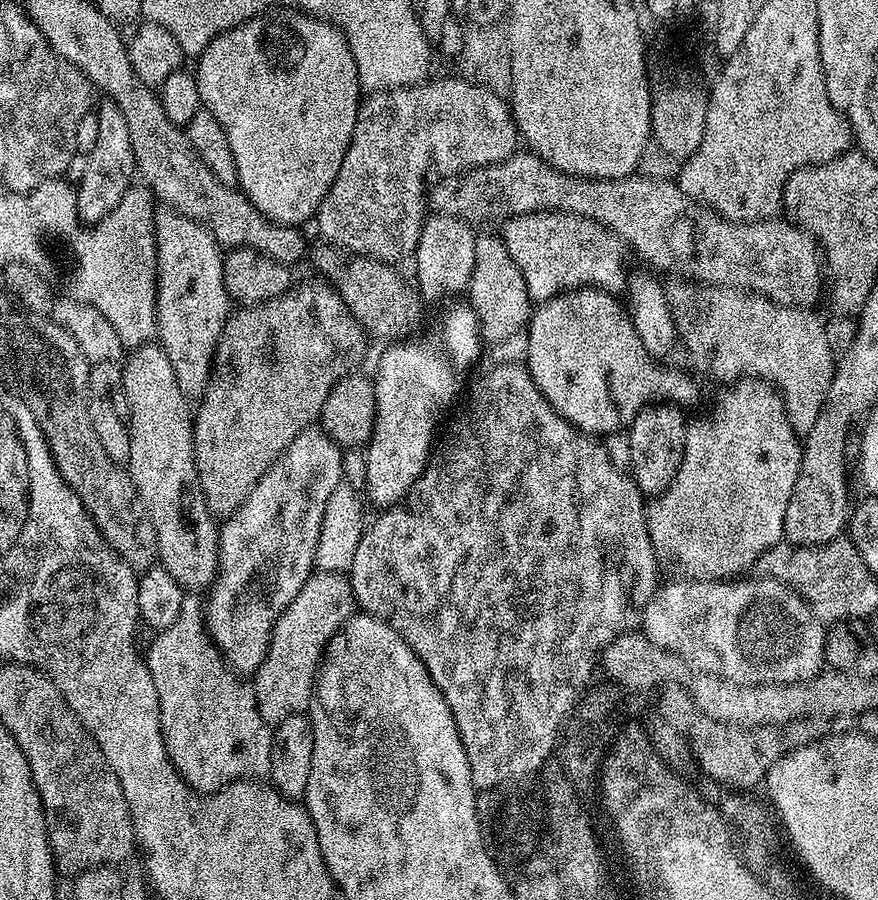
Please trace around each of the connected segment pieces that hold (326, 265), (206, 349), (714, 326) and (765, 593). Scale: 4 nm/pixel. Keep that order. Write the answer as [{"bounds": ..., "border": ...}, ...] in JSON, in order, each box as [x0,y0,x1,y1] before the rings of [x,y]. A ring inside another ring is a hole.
[{"bounds":[310,243,425,342],"border":[[[313,243],[310,260],[319,275],[331,283],[338,295],[346,302],[352,317],[359,322],[369,337],[377,336],[383,342],[396,342],[408,338],[424,320],[425,301],[411,283],[407,284],[391,263],[373,260],[371,256],[357,256],[336,244]]]},{"bounds":[154,211,230,398],"border":[[[160,211],[154,216],[158,343],[166,358],[170,358],[170,366],[174,366],[178,386],[185,397],[199,398],[213,375],[216,343],[230,315],[228,291],[224,285],[224,256],[221,245],[203,224],[178,212]]]},{"bounds":[670,286,836,434],"border":[[[719,286],[688,287],[692,288],[676,288],[670,292],[676,334],[682,346],[684,342],[685,350],[716,380],[735,382],[744,377],[767,380],[778,389],[780,399],[784,401],[784,411],[792,422],[792,429],[798,434],[807,434],[826,402],[832,375],[836,373],[832,344],[828,341],[823,322],[811,316],[811,311],[787,308],[784,304],[776,304],[752,292]]]},{"bounds":[640,577,825,685],"border":[[[766,577],[753,578],[754,580],[711,580],[708,578],[680,578],[678,582],[672,582],[666,586],[661,585],[651,601],[644,607],[641,616],[640,628],[644,636],[650,638],[652,642],[662,649],[670,650],[674,655],[690,661],[696,668],[703,672],[714,674],[716,677],[726,678],[727,681],[738,682],[740,685],[760,685],[760,684],[784,684],[808,681],[819,675],[825,667],[824,663],[824,634],[825,625],[816,620],[815,614],[809,607],[807,601],[797,595],[793,588],[777,580]]]}]

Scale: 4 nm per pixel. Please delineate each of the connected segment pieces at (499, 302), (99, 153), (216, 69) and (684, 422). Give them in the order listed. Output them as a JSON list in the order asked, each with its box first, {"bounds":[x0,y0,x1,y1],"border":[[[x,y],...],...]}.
[{"bounds":[466,235,534,341],"border":[[[477,235],[474,242],[474,274],[468,283],[466,300],[476,312],[480,334],[485,341],[506,339],[529,323],[534,302],[528,297],[526,278],[522,278],[522,270],[518,270],[514,258],[510,258],[510,250],[506,250],[499,235]]]},{"bounds":[76,98,136,223],"border":[[[104,98],[101,101],[95,111],[98,118],[97,141],[86,153],[85,171],[76,184],[76,215],[84,212],[83,218],[79,220],[81,223],[84,223],[88,216],[96,216],[96,221],[100,223],[102,219],[98,217],[98,212],[101,215],[102,212],[109,215],[131,187],[136,174],[136,159],[133,158],[133,147],[130,146],[129,126],[126,124],[125,115],[112,99]]]},{"bounds":[194,10,362,226],"border":[[[276,10],[271,14],[261,14],[252,20],[237,24],[235,28],[224,32],[218,38],[214,38],[214,42],[204,45],[204,50],[200,53],[195,64],[194,73],[200,103],[203,111],[211,114],[218,122],[218,126],[222,126],[222,130],[226,130],[226,142],[230,142],[230,150],[234,154],[236,183],[239,191],[247,196],[248,201],[267,220],[272,220],[275,224],[304,226],[307,220],[311,221],[315,217],[322,198],[326,198],[334,178],[338,178],[338,170],[346,158],[346,150],[350,146],[350,138],[354,134],[354,126],[356,125],[356,116],[360,112],[362,103],[362,89],[358,78],[358,70],[354,66],[354,54],[350,54],[350,46],[344,35],[333,24],[327,24],[324,20],[308,16],[305,12]]]},{"bounds":[627,402,688,496],"border":[[[657,402],[648,405],[638,415],[634,422],[629,425],[627,435],[630,440],[631,466],[629,468],[633,483],[646,496],[660,495],[676,476],[676,468],[680,465],[682,454],[684,453],[685,434],[687,432],[688,420],[685,413],[677,406],[667,402]]]}]

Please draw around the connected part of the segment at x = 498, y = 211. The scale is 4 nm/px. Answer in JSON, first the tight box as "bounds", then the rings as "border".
{"bounds":[452,150,691,274],"border":[[[518,150],[502,162],[461,172],[458,177],[460,208],[454,208],[452,214],[461,220],[478,224],[478,221],[482,222],[494,218],[504,220],[510,216],[523,216],[532,212],[572,213],[607,228],[613,235],[620,237],[625,245],[630,248],[632,246],[639,256],[650,265],[666,272],[673,272],[673,274],[679,273],[680,208],[691,203],[691,200],[673,179],[670,181],[654,176],[640,175],[633,174],[622,179],[598,179],[596,177],[570,175],[550,166],[547,160],[530,150]]]}

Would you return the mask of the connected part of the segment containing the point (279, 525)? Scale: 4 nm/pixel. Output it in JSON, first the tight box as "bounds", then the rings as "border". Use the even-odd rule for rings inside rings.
{"bounds":[202,426,343,674],"border":[[[316,426],[305,428],[262,474],[250,498],[219,525],[220,571],[202,611],[212,643],[237,674],[255,674],[260,669],[278,618],[314,571],[322,514],[330,494],[342,482],[343,455],[327,432]]]}

